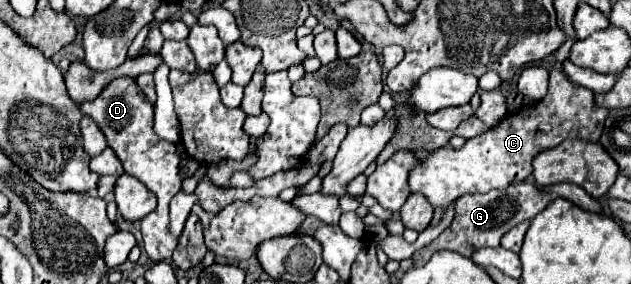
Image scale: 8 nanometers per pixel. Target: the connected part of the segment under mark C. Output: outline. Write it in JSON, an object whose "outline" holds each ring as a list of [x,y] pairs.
{"outline":[[[553,69],[551,71],[551,79],[549,79],[549,93],[531,105],[519,107],[515,113],[505,115],[495,127],[491,127],[487,133],[471,137],[465,141],[465,145],[461,149],[453,149],[453,147],[441,147],[435,153],[431,153],[419,167],[415,167],[409,175],[409,187],[413,193],[421,193],[427,197],[427,201],[433,207],[447,207],[449,203],[457,201],[463,195],[469,193],[487,193],[491,189],[505,189],[511,183],[519,183],[525,181],[531,175],[531,161],[537,153],[557,147],[559,143],[563,143],[565,139],[585,139],[585,141],[599,141],[601,133],[603,133],[603,123],[609,115],[609,109],[605,107],[597,107],[593,101],[595,93],[587,87],[579,87],[573,85],[561,71]]]}

